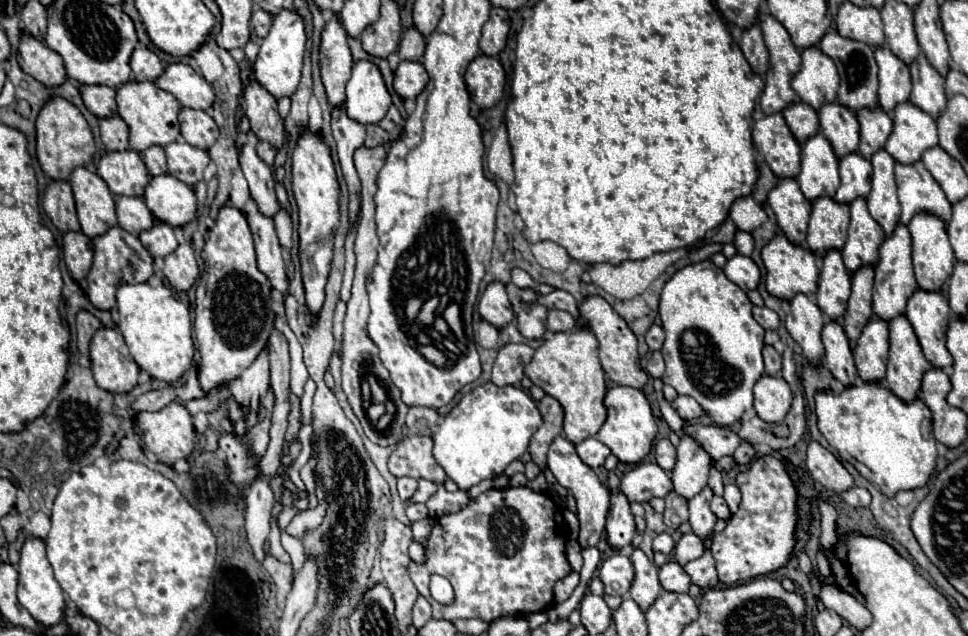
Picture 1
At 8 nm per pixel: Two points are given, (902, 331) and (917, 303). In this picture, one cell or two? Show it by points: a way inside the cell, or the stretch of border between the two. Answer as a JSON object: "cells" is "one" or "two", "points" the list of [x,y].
{"cells":"two","points":[[905,314],[920,341],[924,356],[926,356],[932,366]]}

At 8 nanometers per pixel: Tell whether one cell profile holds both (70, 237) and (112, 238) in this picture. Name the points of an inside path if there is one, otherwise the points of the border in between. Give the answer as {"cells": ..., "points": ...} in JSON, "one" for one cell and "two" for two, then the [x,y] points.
{"cells":"two","points":[[84,282],[84,279],[87,276],[87,273],[89,272],[89,269],[91,268],[93,262],[92,239]]}

